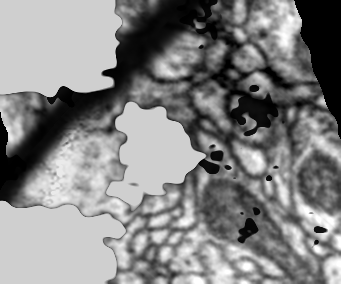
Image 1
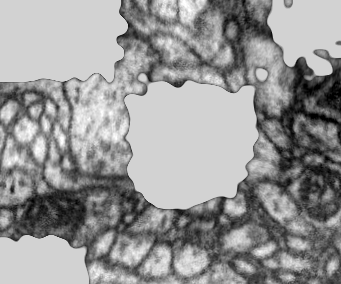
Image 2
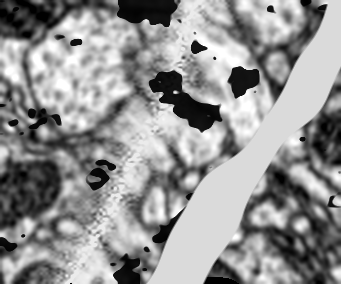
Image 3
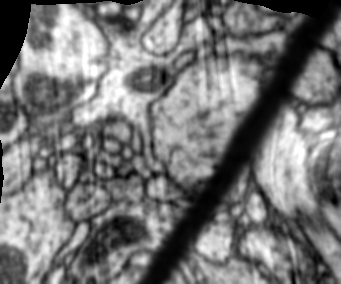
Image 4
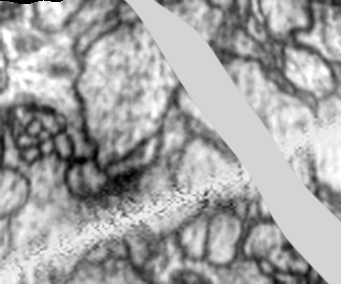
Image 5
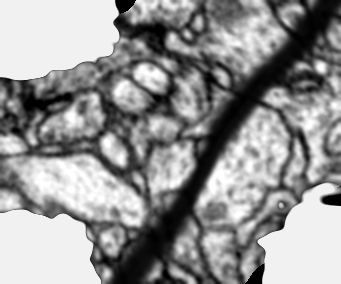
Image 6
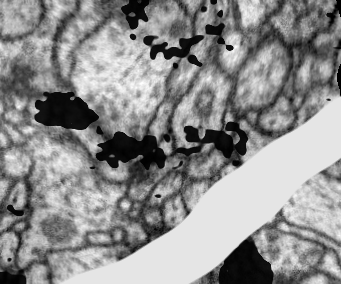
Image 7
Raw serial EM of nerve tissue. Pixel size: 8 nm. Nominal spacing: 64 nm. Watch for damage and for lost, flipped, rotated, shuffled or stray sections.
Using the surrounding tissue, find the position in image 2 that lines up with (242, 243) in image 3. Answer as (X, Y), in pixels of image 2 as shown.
(201, 269)

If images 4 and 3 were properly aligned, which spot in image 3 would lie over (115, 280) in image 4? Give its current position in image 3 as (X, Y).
(22, 245)

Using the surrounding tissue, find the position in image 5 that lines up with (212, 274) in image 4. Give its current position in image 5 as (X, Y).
(222, 283)

